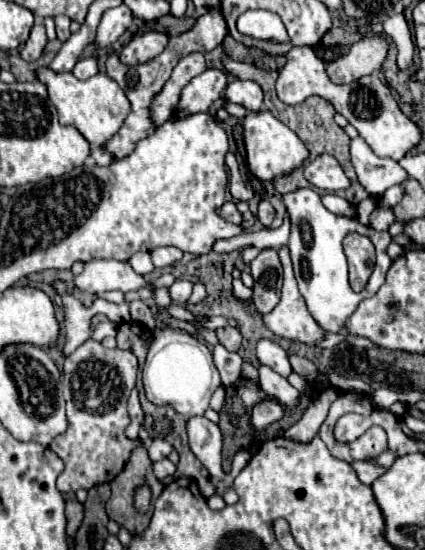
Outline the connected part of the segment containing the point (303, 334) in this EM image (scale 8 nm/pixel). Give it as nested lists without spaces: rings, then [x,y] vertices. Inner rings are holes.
[[[280,248],[280,262],[284,266],[284,288],[282,288],[282,298],[278,306],[270,312],[264,314],[262,320],[268,330],[272,330],[276,336],[294,340],[306,346],[320,346],[322,338],[326,336],[326,330],[318,326],[318,322],[312,318],[312,314],[306,308],[306,302],[302,294],[298,292],[298,284],[292,272],[292,262],[288,248]]]

